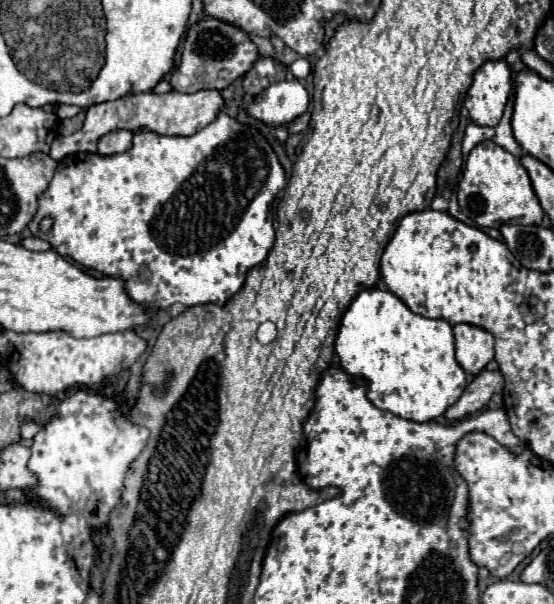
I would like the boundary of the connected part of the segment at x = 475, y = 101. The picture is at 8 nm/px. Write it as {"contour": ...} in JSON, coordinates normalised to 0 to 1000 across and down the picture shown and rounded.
{"contour":[[[912,98],[879,101],[857,118],[854,141],[836,171],[857,207],[894,210],[904,200],[922,154],[922,137],[926,121]]]}

